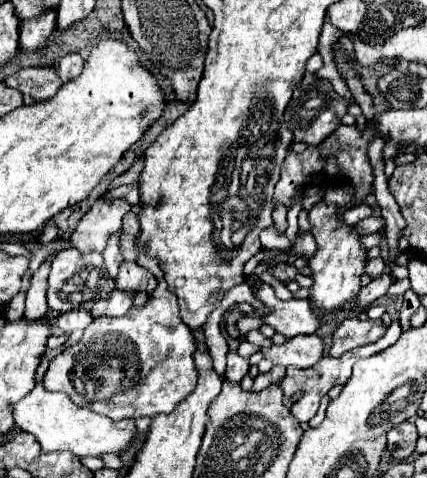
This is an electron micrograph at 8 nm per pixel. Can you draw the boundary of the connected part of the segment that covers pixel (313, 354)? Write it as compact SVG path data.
M316 334L294 336L280 346L272 344L270 348L260 348L260 352L276 366L282 364L294 368L310 368L324 354L324 342Z

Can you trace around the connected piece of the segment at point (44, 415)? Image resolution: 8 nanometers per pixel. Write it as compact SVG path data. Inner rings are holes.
M42 381L20 402L10 404L10 410L16 426L22 432L36 436L44 452L68 450L76 456L102 456L106 452L120 454L126 446L132 444L136 434L134 420L114 422L108 416L100 416L88 408L80 408L64 392L46 392L42 388Z

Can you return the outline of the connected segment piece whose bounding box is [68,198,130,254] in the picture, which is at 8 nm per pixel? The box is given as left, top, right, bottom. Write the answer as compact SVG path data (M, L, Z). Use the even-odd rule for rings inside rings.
M102 198L96 200L96 204L82 216L76 230L68 238L70 244L82 254L90 252L102 254L108 238L120 230L122 216L128 210L130 204L126 200L110 200L110 202L104 202Z

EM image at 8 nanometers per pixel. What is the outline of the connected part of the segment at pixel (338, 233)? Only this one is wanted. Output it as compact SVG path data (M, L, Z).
M318 202L308 212L308 222L312 226L312 234L318 242L316 254L308 260L310 266L310 278L314 284L310 286L310 304L318 310L332 312L342 306L346 306L350 300L354 300L356 292L360 292L360 276L364 272L366 264L366 252L360 244L360 238L356 232L352 232L352 226L340 224L340 216L334 212L334 206L328 206L324 202Z

